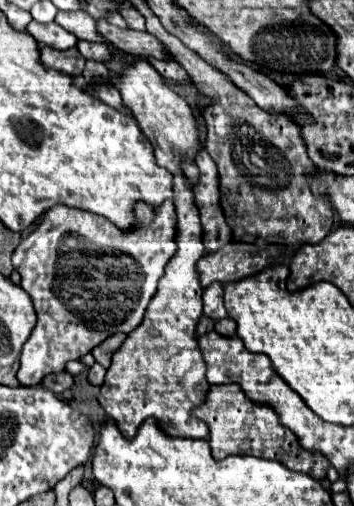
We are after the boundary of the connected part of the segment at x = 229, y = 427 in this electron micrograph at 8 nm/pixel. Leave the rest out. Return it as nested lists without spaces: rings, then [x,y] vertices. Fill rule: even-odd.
[[[237,384],[211,386],[205,402],[191,414],[209,426],[209,446],[215,460],[223,460],[231,454],[249,454],[257,458],[279,460],[289,470],[303,472],[315,480],[321,480],[327,474],[329,460],[319,452],[301,448],[297,436],[289,428],[279,424],[277,414],[267,406],[255,406],[241,392],[241,388],[237,388]]]

